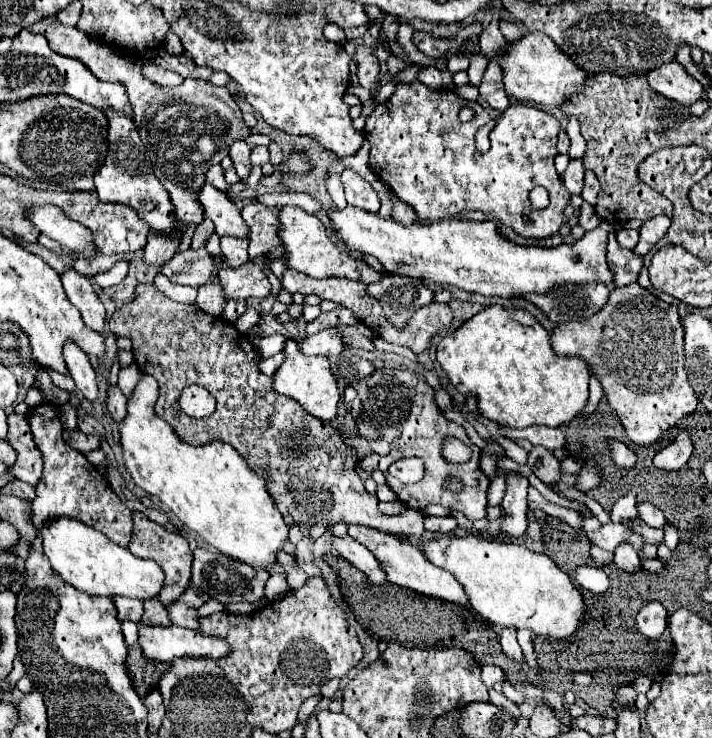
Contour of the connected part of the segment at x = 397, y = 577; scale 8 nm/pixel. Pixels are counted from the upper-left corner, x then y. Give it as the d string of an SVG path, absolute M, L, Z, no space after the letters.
M351 526L349 528L349 536L355 538L357 542L361 542L363 546L367 546L375 556L377 560L383 564L385 572L387 572L387 580L397 584L397 586L403 586L403 588L409 588L421 596L429 596L429 598L437 598L437 600L443 600L443 602L451 602L451 604L457 604L457 606L463 606L465 610L473 612L473 608L469 608L469 600L465 596L465 590L461 588L461 584L457 584L455 576L445 572L443 568L437 568L435 564L431 564L425 554L419 552L419 548L411 542L403 542L391 534L385 534L385 532L377 532L373 528L367 528L367 526Z

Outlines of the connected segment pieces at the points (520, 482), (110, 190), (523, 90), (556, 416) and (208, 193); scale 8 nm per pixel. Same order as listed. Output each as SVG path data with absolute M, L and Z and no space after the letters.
M511 472L507 492L503 496L501 508L505 512L501 534L507 538L521 538L527 530L527 478Z
M111 108L103 112L109 120L109 152L95 178L95 192L99 200L133 208L151 232L173 232L173 220L177 220L177 216L173 216L173 202L169 200L169 192L163 188L161 180L153 174L153 166L139 138L137 126L123 112Z
M529 32L519 42L509 44L509 56L499 60L499 64L503 66L507 94L519 102L533 102L543 108L561 108L565 98L581 92L581 88L585 88L585 80L589 78L589 72L579 68L575 60L561 52L557 44L541 32Z
M501 304L483 308L439 342L437 360L461 394L473 394L477 398L477 406L483 416L511 428L527 428L533 424L557 428L561 424L569 424L583 412L589 400L591 374L587 362L577 356L559 356L553 352L551 334L523 308L505 308Z
M205 184L197 194L199 204L205 210L205 216L209 216L215 224L215 232L219 236L235 236L235 238L247 238L247 224L243 222L239 208L235 202L229 200L229 196L211 184Z

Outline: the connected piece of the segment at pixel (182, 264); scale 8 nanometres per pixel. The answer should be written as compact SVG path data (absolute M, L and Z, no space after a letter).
M197 248L177 252L171 262L161 268L161 274L165 274L171 282L198 288L209 284L215 276L215 270L221 270L223 266L225 254L211 256L205 248Z

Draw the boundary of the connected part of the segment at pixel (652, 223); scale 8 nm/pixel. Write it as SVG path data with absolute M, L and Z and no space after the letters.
M655 216L655 218L647 220L647 222L641 226L641 230L639 230L641 240L639 240L639 244L635 246L635 254L645 256L645 254L651 250L651 246L657 244L657 240L661 240L661 238L665 236L669 224L671 224L671 222L669 222L667 216Z

